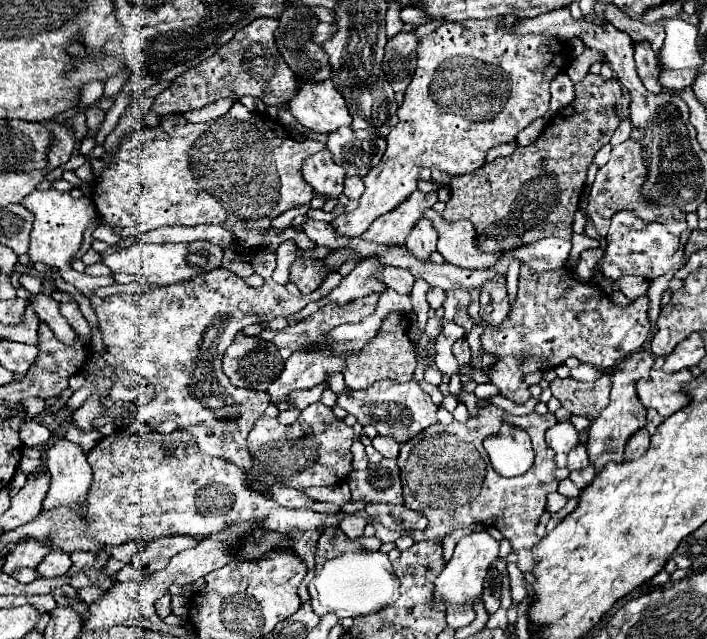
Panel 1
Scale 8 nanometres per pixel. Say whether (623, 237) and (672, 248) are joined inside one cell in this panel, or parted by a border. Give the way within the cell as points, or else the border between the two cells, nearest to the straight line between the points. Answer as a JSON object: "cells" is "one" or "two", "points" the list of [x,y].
{"cells":"one","points":[[628,236],[653,234]]}

